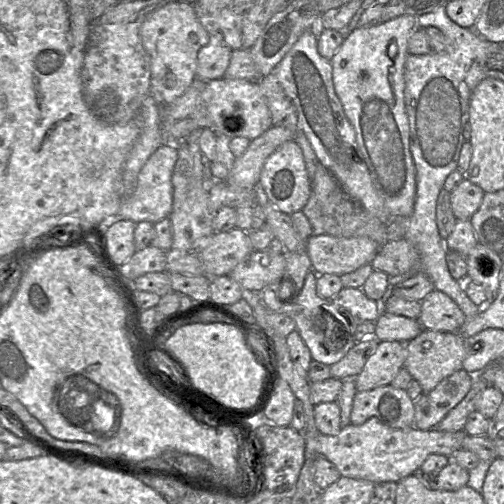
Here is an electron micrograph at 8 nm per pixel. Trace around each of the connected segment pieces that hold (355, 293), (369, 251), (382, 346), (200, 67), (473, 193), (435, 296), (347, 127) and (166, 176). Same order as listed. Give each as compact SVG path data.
M343 287L332 299L332 304L338 313L345 317L345 327L352 337L355 336L356 327L363 322L375 322L383 312L381 304L368 298L362 288Z
M328 234L311 235L306 240L306 252L312 270L317 274L342 276L369 264L380 245L369 237L335 237Z
M379 341L362 371L354 378L357 391L390 385L407 357L406 343Z
M211 36L208 45L202 47L197 56L197 79L211 81L223 78L231 55L232 49L222 39Z
M464 178L450 193L452 211L457 220L470 220L479 209L485 192L482 188Z
M434 289L421 300L418 321L423 329L452 333L460 331L466 316L448 295Z
M315 29L305 31L272 73L276 75L286 96L296 108L298 115L298 131L302 131L306 135L314 149L318 161L333 174L349 197L382 222L389 222L392 217L382 197L375 188L369 169L358 147L355 130L346 117L342 103L336 94L331 61L322 57L318 51L318 32Z
M161 145L148 159L138 175L134 193L123 196L116 218L131 220L135 223L151 222L153 224L168 218L173 205L172 174L178 160L178 149Z

